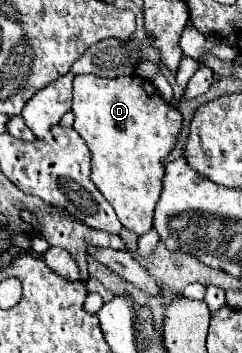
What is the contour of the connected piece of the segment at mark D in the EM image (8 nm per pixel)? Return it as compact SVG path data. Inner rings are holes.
M77 75L73 81L73 129L91 151L91 181L113 205L121 225L143 235L153 225L153 207L165 175L163 161L173 151L183 127L181 113L165 103L153 83L139 75L103 79Z

